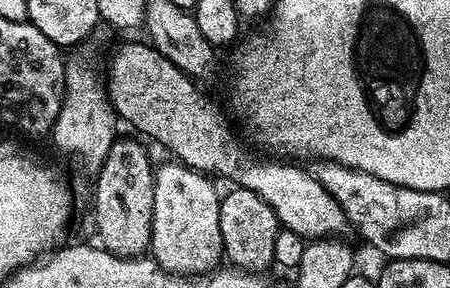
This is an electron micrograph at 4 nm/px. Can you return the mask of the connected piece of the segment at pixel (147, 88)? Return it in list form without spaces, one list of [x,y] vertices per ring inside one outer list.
[[[127,41],[124,45],[117,46],[111,62],[107,65],[107,73],[105,69],[105,84],[107,97],[111,100],[116,118],[120,122],[128,121],[136,129],[134,130],[136,134],[144,133],[139,135],[144,138],[152,137],[159,145],[167,145],[168,151],[175,156],[172,158],[188,165],[190,169],[195,169],[198,173],[214,175],[216,178],[224,177],[225,180],[231,181],[227,183],[234,183],[238,188],[248,189],[261,195],[261,199],[265,199],[265,203],[273,207],[273,215],[277,215],[282,228],[297,231],[297,235],[305,239],[338,238],[343,235],[343,232],[348,232],[345,211],[341,211],[341,205],[329,195],[329,191],[325,191],[323,184],[314,175],[308,170],[306,173],[297,166],[300,165],[297,163],[282,165],[279,161],[258,161],[245,146],[239,145],[231,137],[231,129],[227,126],[222,111],[195,86],[198,84],[173,63],[169,63],[169,59],[165,59],[165,55],[158,53],[154,45]]]

